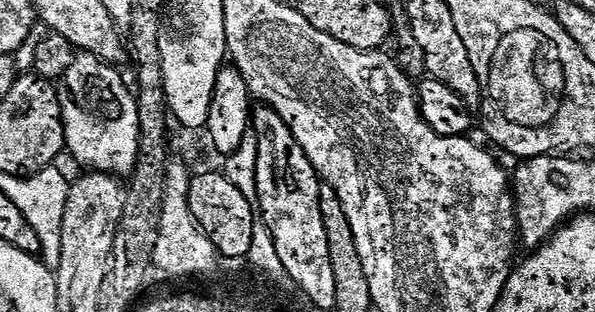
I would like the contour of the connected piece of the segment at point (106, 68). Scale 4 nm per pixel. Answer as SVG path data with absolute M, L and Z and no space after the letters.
M81 51L66 69L72 79L72 104L80 112L64 113L64 147L84 170L131 177L139 152L139 112L133 89L124 85L119 67Z

